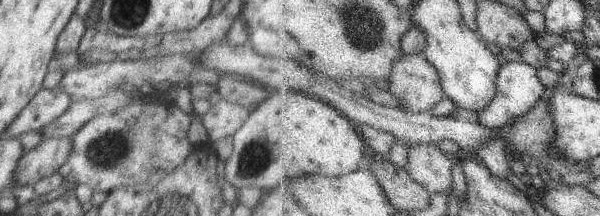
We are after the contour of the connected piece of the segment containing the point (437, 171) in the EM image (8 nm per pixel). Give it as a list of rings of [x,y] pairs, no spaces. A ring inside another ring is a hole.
[[[416,144],[409,148],[409,162],[405,166],[415,181],[423,184],[432,196],[452,189],[455,158],[444,152],[439,144]]]

